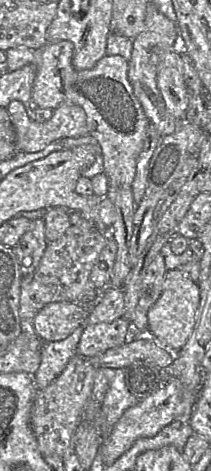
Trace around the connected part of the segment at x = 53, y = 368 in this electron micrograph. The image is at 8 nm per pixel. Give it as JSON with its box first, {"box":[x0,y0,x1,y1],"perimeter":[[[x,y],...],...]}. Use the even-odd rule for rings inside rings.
{"box":[33,321,88,390],"perimeter":[[[87,321],[79,326],[63,340],[44,343],[39,368],[33,374],[37,390],[47,387],[62,372],[69,360],[77,354],[77,345],[88,324]]]}

